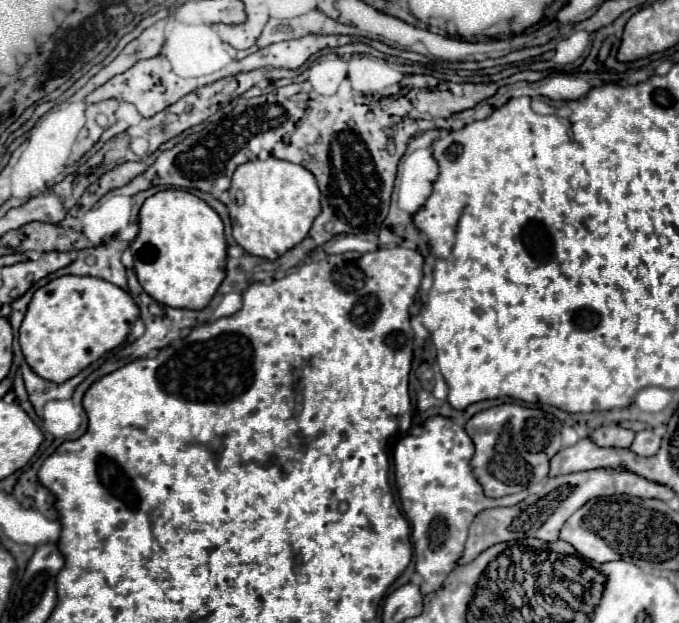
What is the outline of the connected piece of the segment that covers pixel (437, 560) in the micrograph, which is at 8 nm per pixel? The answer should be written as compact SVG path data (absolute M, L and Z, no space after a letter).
M429 417L419 435L407 435L397 441L393 449L395 483L399 489L401 507L411 523L411 543L415 555L415 571L421 575L421 593L437 591L443 579L457 567L467 529L473 517L489 507L515 505L527 497L529 491L505 495L499 499L485 497L479 481L471 471L473 441L461 425L451 417Z

